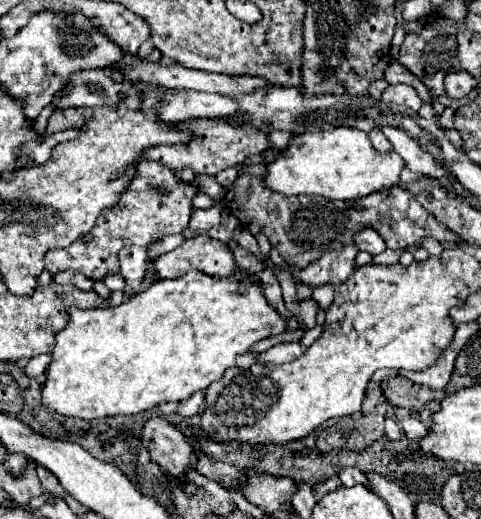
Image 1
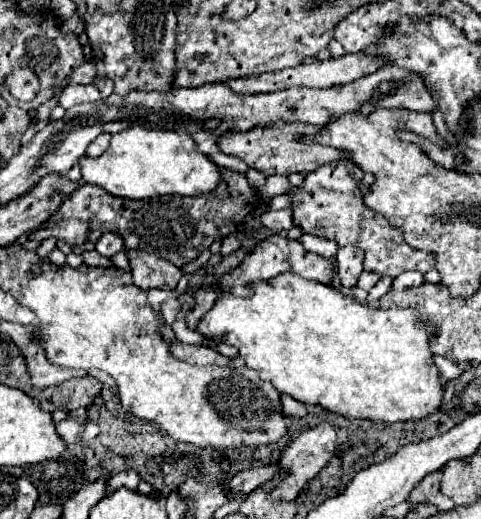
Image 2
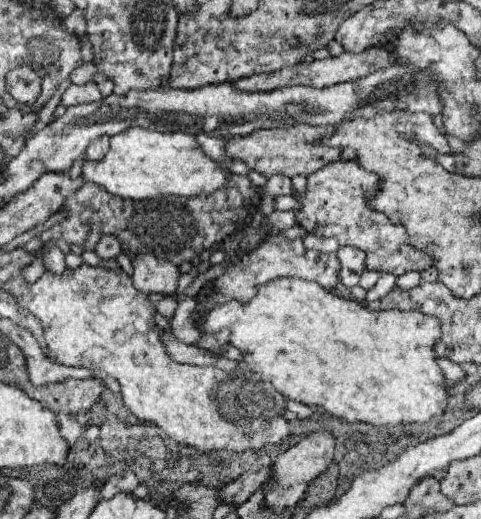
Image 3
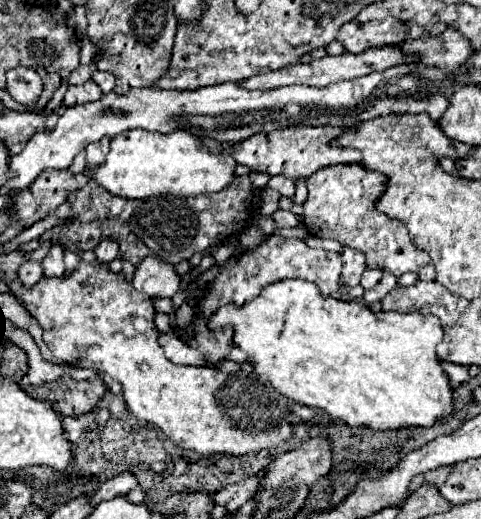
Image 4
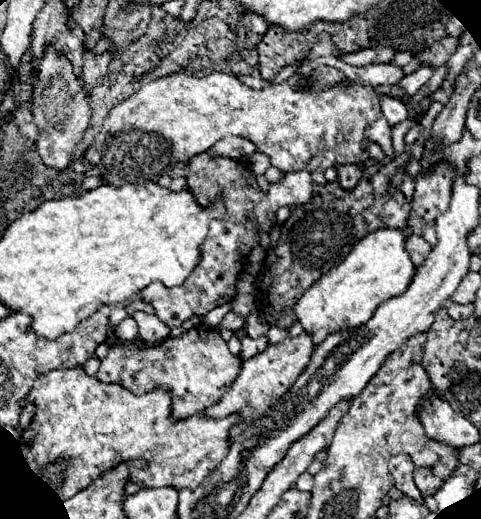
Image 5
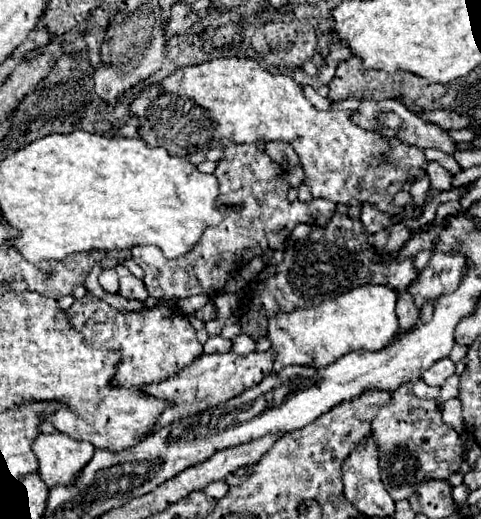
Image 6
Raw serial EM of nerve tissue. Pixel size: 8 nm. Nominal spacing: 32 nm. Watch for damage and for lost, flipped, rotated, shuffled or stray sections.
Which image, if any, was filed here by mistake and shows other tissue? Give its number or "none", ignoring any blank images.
none

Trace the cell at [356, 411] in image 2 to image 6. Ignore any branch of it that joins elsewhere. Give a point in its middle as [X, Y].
[74, 192]

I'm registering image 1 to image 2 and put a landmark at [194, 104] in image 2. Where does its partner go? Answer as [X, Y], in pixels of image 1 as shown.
[286, 104]

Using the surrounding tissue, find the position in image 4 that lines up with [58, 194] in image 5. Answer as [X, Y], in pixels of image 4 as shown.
[339, 427]

